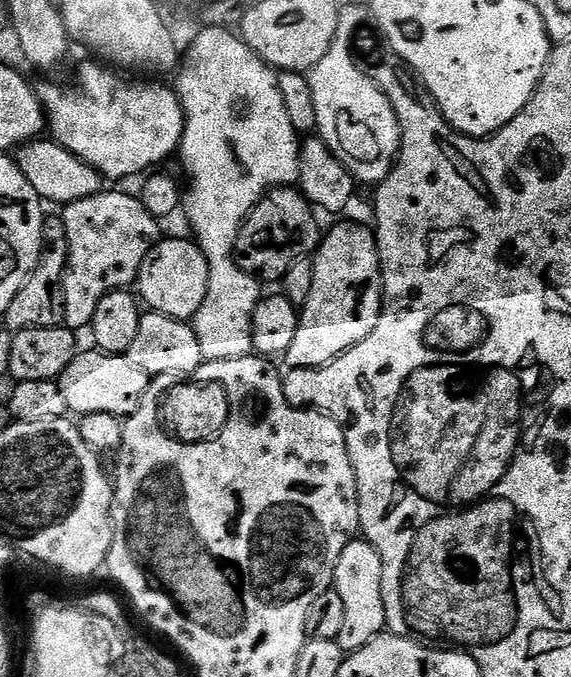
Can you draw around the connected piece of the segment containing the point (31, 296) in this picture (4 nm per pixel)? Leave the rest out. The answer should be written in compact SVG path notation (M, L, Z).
M49 215L44 221L44 250L40 253L38 266L22 290L10 302L2 318L3 327L15 334L31 328L59 328L64 324L66 298L64 297L64 271L68 265L68 239L63 215Z

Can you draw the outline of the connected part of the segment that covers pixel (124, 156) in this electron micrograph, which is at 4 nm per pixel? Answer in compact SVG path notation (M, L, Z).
M95 63L82 65L76 72L76 84L69 88L64 84L35 85L36 97L44 107L51 139L70 150L79 160L89 164L109 181L128 180L139 172L147 173L152 170L147 168L162 163L171 152L173 155L180 147L180 139L184 136L184 108L180 104L180 98L169 85L167 88L164 84L147 84L144 81L147 79L144 78L123 80L119 71L103 63Z

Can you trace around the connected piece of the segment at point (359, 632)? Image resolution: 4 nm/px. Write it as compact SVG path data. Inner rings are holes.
M363 538L348 541L346 550L342 550L342 558L338 558L334 591L342 598L346 609L346 626L342 626L338 643L340 649L351 654L376 639L386 628L386 610L382 602L382 558L373 544Z

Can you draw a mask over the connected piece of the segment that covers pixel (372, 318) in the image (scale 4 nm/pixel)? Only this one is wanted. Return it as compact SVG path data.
M336 224L332 229L323 233L320 247L314 253L314 287L310 289L310 298L306 298L306 302L302 306L299 313L300 321L298 322L298 330L294 334L294 342L290 342L290 350L286 353L287 367L293 368L322 368L325 364L329 364L332 360L336 360L343 352L350 350L358 342L362 342L362 338L366 338L376 328L376 323L380 317L380 306L382 303L382 254L376 248L376 233L371 227L368 228L364 224Z

